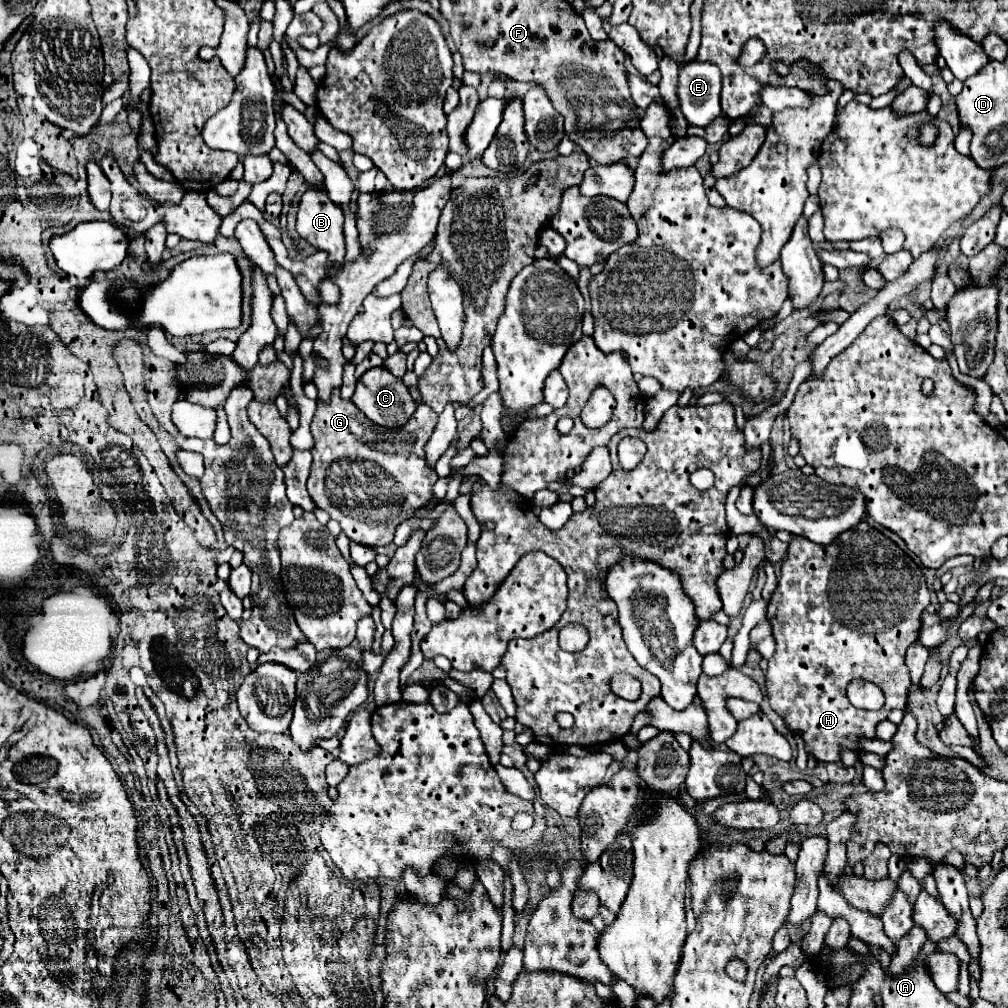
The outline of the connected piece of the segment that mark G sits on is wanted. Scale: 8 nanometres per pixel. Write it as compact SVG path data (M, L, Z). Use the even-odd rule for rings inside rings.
M332 389L330 401L318 401L314 419L312 419L312 437L314 437L314 447L312 447L312 467L310 467L310 477L308 477L308 493L312 497L312 501L324 509L330 519L338 521L342 527L342 533L348 535L350 541L360 543L364 547L382 547L388 545L394 537L394 529L406 521L412 513L412 509L416 507L424 507L430 499L432 499L432 487L438 481L438 473L426 463L426 453L424 447L436 427L438 415L428 407L428 405L418 405L418 409L414 411L414 415L410 417L410 421L404 427L396 427L396 429L386 429L380 427L376 423L372 423L370 419L366 419L366 415L352 403L352 401L344 401L340 397L338 389ZM362 461L370 461L372 465L378 467L378 471L384 473L384 479L394 479L398 487L402 487L404 491L404 499L398 503L388 503L388 501L362 501L362 485L368 485L368 473L364 479L362 473Z

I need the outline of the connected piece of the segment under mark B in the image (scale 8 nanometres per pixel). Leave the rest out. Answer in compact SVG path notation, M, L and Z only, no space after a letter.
M308 187L306 193L302 195L300 209L298 209L298 221L296 221L296 231L302 239L306 239L310 245L328 251L328 275L334 273L334 263L342 263L346 249L344 249L344 211L340 205L330 201L326 187Z

